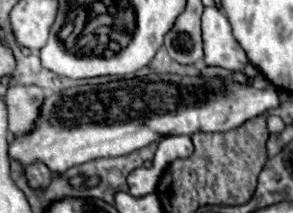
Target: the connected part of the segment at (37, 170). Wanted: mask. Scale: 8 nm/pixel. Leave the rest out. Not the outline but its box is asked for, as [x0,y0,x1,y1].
[24,163,52,189]

